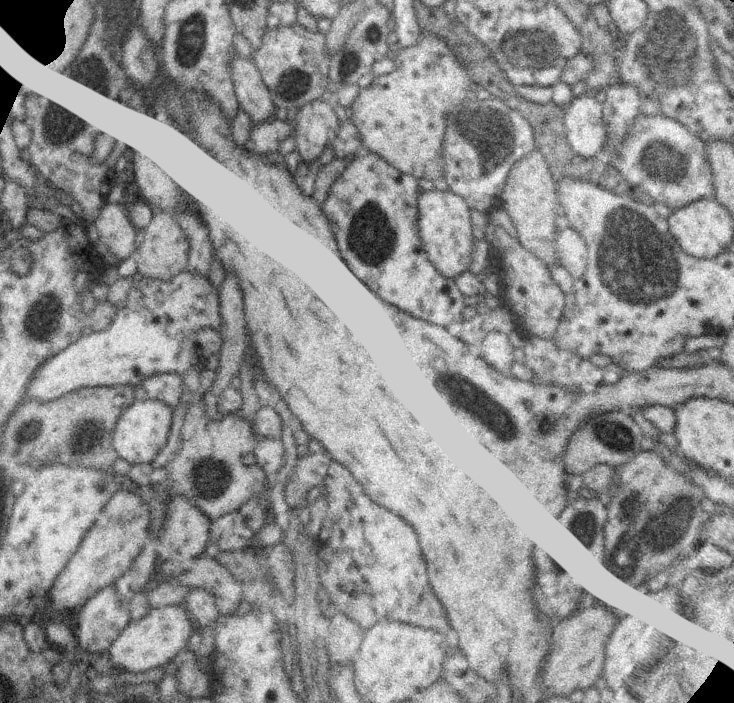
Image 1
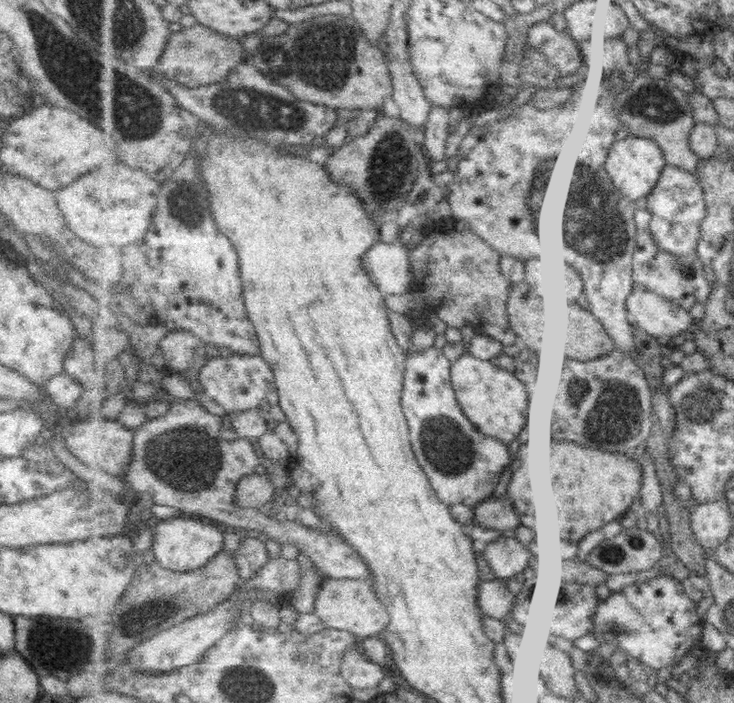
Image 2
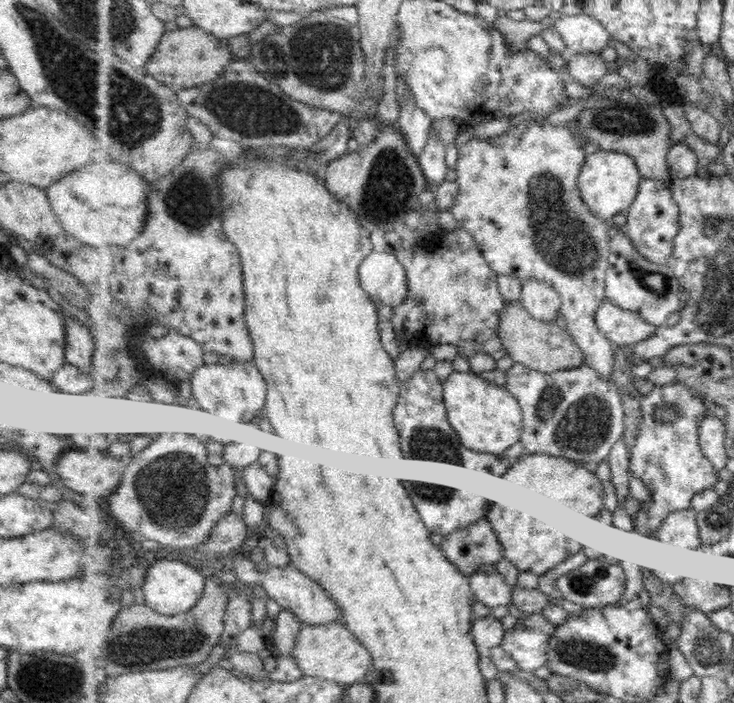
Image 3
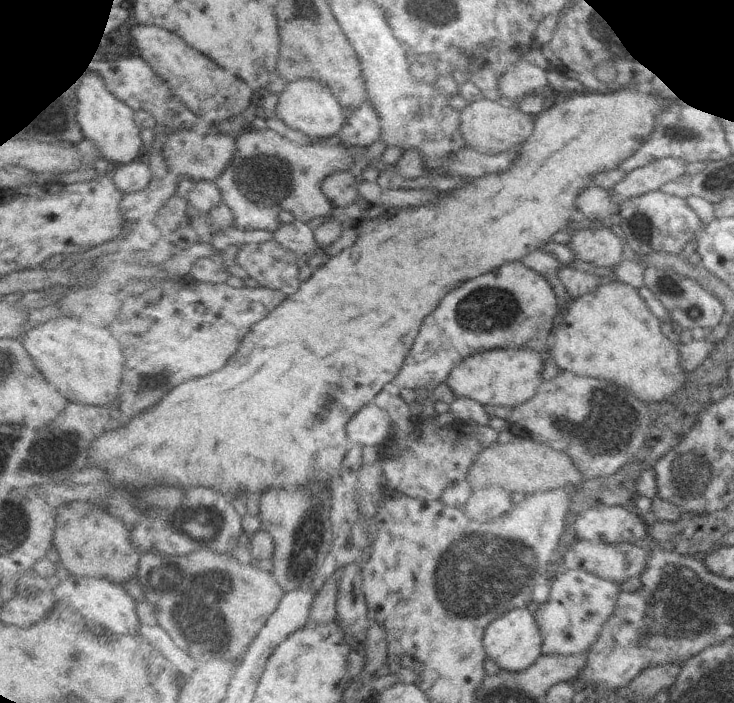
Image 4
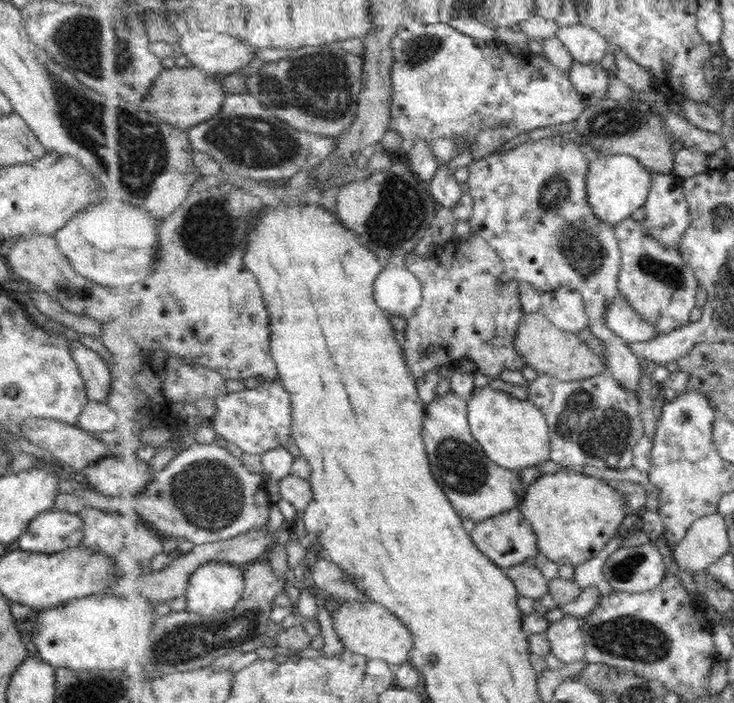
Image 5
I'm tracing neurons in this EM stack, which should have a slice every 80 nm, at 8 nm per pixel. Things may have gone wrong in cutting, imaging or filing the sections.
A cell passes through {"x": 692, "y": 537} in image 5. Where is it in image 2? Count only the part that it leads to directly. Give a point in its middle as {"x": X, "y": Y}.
{"x": 711, "y": 522}

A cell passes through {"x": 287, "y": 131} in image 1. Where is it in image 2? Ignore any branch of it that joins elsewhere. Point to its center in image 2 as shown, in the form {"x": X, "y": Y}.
{"x": 496, "y": 599}

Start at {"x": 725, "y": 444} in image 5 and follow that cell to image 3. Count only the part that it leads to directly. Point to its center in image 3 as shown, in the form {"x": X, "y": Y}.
{"x": 713, "y": 431}

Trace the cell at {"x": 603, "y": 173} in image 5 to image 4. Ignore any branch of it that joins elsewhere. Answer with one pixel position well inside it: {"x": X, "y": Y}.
{"x": 514, "y": 643}

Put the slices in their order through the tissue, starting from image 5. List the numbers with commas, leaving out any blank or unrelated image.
5, 3, 2, 4, 1

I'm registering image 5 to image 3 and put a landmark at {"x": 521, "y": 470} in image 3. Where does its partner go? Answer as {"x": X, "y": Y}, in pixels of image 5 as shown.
{"x": 551, "y": 481}

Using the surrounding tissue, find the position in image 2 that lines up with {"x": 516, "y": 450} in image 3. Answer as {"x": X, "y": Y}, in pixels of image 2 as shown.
{"x": 523, "y": 440}

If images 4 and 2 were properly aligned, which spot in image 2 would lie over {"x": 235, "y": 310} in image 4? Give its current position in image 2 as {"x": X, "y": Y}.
{"x": 224, "y": 318}

